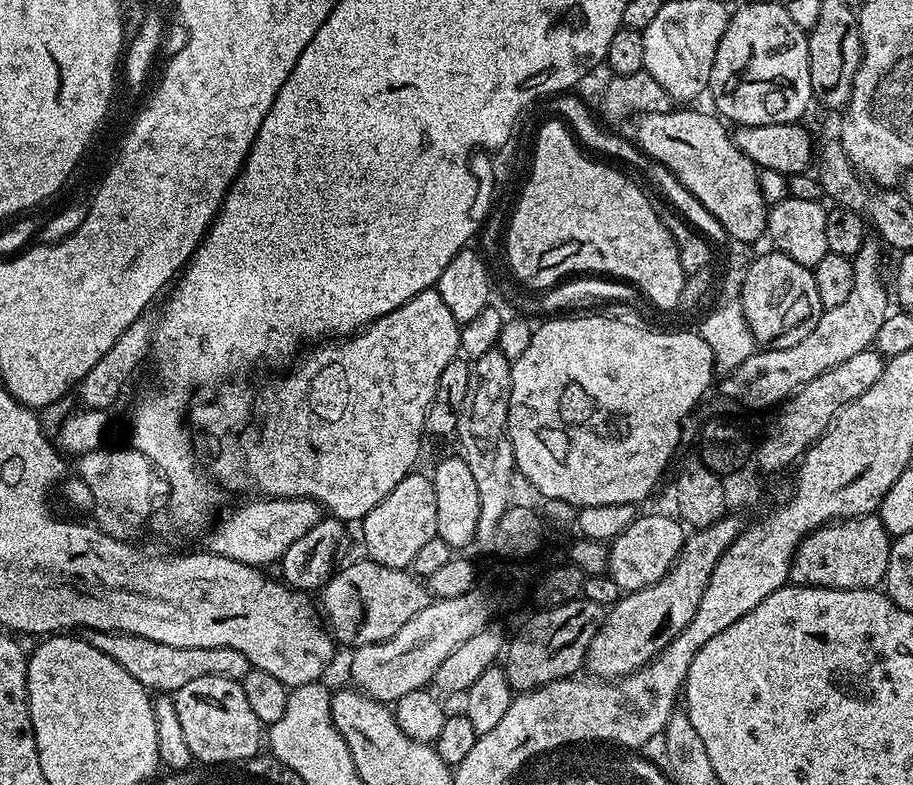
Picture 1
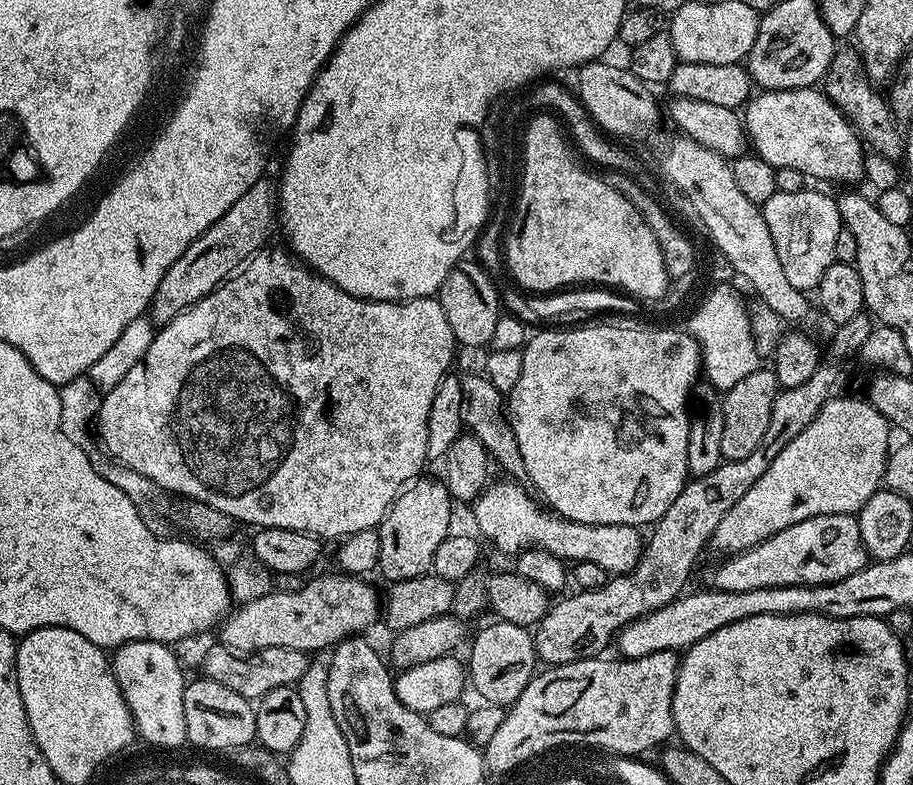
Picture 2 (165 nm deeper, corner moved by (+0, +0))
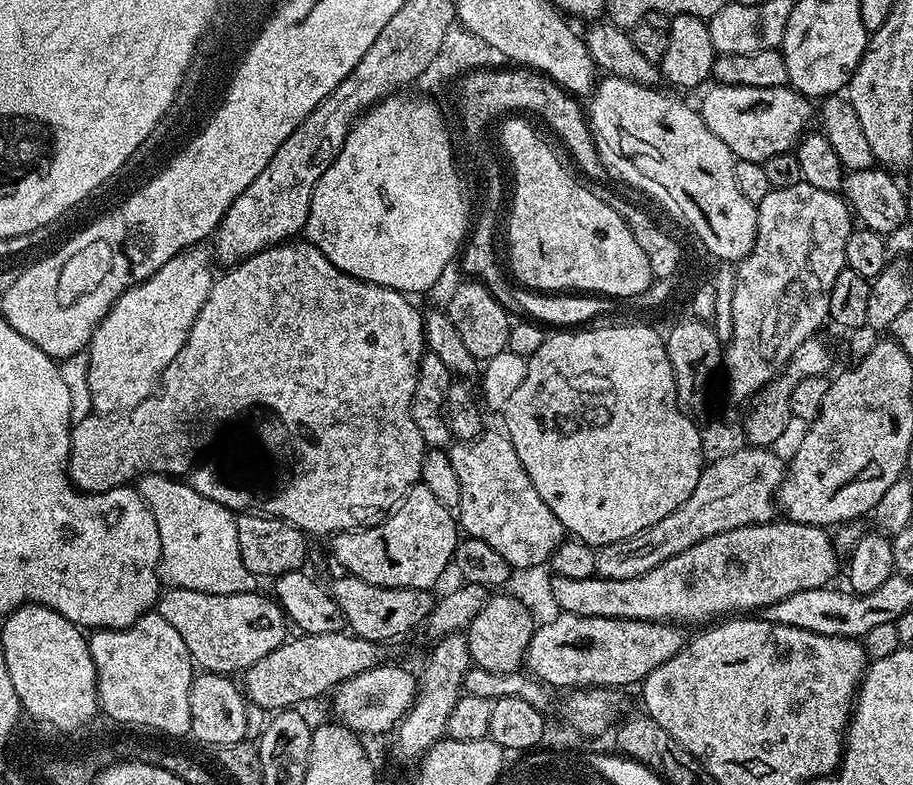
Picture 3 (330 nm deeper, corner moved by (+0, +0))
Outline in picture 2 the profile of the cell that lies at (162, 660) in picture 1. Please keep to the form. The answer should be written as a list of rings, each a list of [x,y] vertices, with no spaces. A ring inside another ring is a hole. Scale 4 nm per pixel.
[[[216,642],[204,656],[203,679],[213,680],[234,694],[242,694],[250,702],[259,702],[270,690],[299,685],[302,674],[306,674],[310,663],[309,657],[298,650],[286,650],[278,646],[270,646],[266,650],[258,650],[251,654],[241,654],[227,648],[225,644]]]

